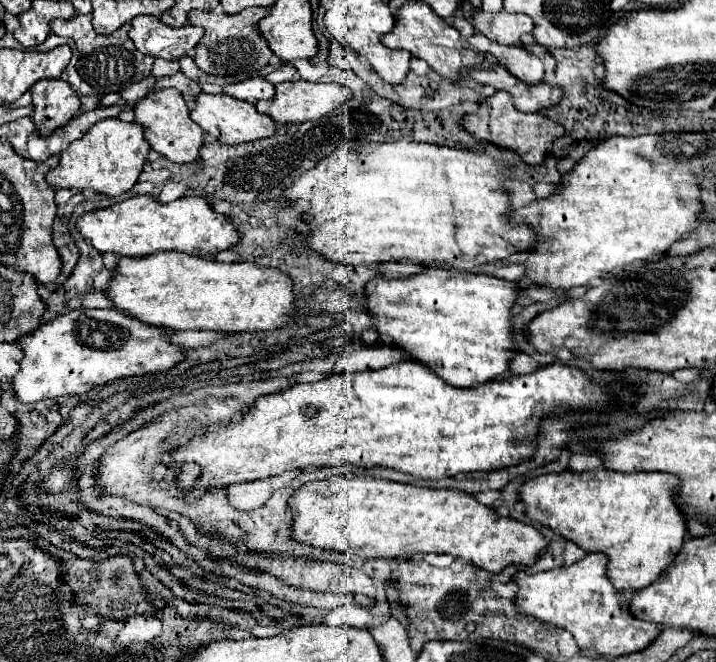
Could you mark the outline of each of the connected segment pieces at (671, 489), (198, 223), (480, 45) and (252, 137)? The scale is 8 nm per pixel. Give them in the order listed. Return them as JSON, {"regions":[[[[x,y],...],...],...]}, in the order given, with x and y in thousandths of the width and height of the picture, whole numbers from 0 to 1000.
{"regions":[[[[786,711],[753,718],[722,736],[725,757],[733,763],[733,778],[744,790],[756,790],[800,817],[814,832],[842,835],[848,847],[848,872],[867,896],[901,890],[951,829],[959,808],[957,784],[940,760],[948,724],[929,715],[862,715],[837,711]]],[[[191,295],[149,316],[133,316],[108,331],[108,349],[138,379],[175,388],[203,388],[216,379],[253,379],[289,388],[320,376],[331,349],[314,325],[303,325],[284,298],[253,298],[242,307],[222,307],[214,295]]],[[[672,50],[655,56],[655,68],[669,80],[689,83],[700,101],[705,101],[716,116],[736,128],[750,128],[758,122],[761,104],[756,101],[756,89],[739,83],[739,77],[733,77],[730,71],[689,65],[686,59],[677,59],[677,53]]],[[[278,140],[272,147],[272,165],[267,168],[267,180],[295,207],[314,219],[331,219],[331,216],[345,216],[345,213],[359,213],[367,207],[376,207],[384,201],[384,186],[373,177],[359,171],[356,159],[345,153],[325,150],[320,144],[289,144]]]]}

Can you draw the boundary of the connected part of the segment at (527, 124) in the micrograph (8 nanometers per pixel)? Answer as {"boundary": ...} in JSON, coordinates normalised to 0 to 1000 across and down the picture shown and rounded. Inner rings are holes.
{"boundary":[[[691,137],[686,147],[675,150],[669,156],[669,168],[649,174],[644,180],[644,189],[669,213],[680,213],[689,216],[691,222],[719,228],[736,249],[756,249],[761,243],[770,216],[789,201],[784,198],[784,189],[772,186],[770,180],[761,180],[761,174],[728,171],[719,162],[714,162],[714,150],[711,144],[705,144],[705,137]]]}

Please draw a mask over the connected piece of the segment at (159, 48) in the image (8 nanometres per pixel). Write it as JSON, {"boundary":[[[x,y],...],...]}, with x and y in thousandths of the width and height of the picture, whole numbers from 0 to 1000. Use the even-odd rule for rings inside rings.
{"boundary":[[[191,23],[183,32],[180,56],[189,65],[189,71],[203,83],[214,83],[214,86],[247,83],[247,86],[228,86],[228,89],[253,89],[278,65],[278,59],[284,56],[284,44],[270,38],[256,38],[244,44],[228,38],[219,26]]]}

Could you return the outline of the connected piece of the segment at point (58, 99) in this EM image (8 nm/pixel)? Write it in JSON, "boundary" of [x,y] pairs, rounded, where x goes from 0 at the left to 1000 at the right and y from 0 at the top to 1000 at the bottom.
{"boundary":[[[60,119],[41,137],[49,159],[46,183],[57,204],[71,204],[80,192],[105,177],[113,162],[108,140],[88,119]]]}

